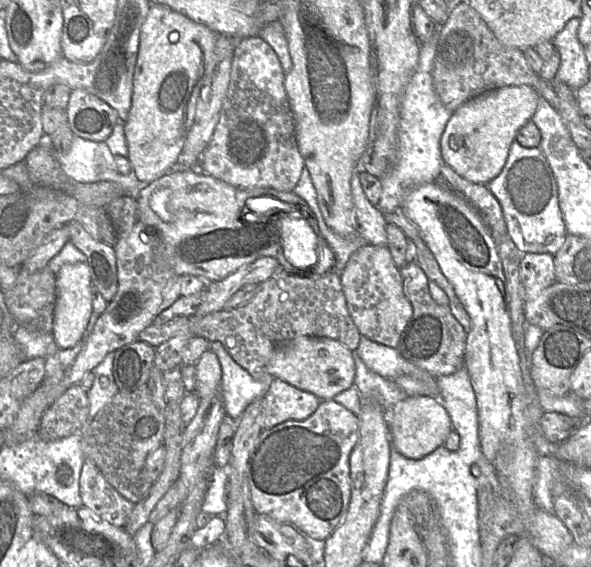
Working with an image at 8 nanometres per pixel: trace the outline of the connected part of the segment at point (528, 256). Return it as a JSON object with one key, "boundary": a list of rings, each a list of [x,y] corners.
{"boundary":[[[524,253],[520,278],[529,297],[535,297],[556,281],[555,257],[549,253]]]}

